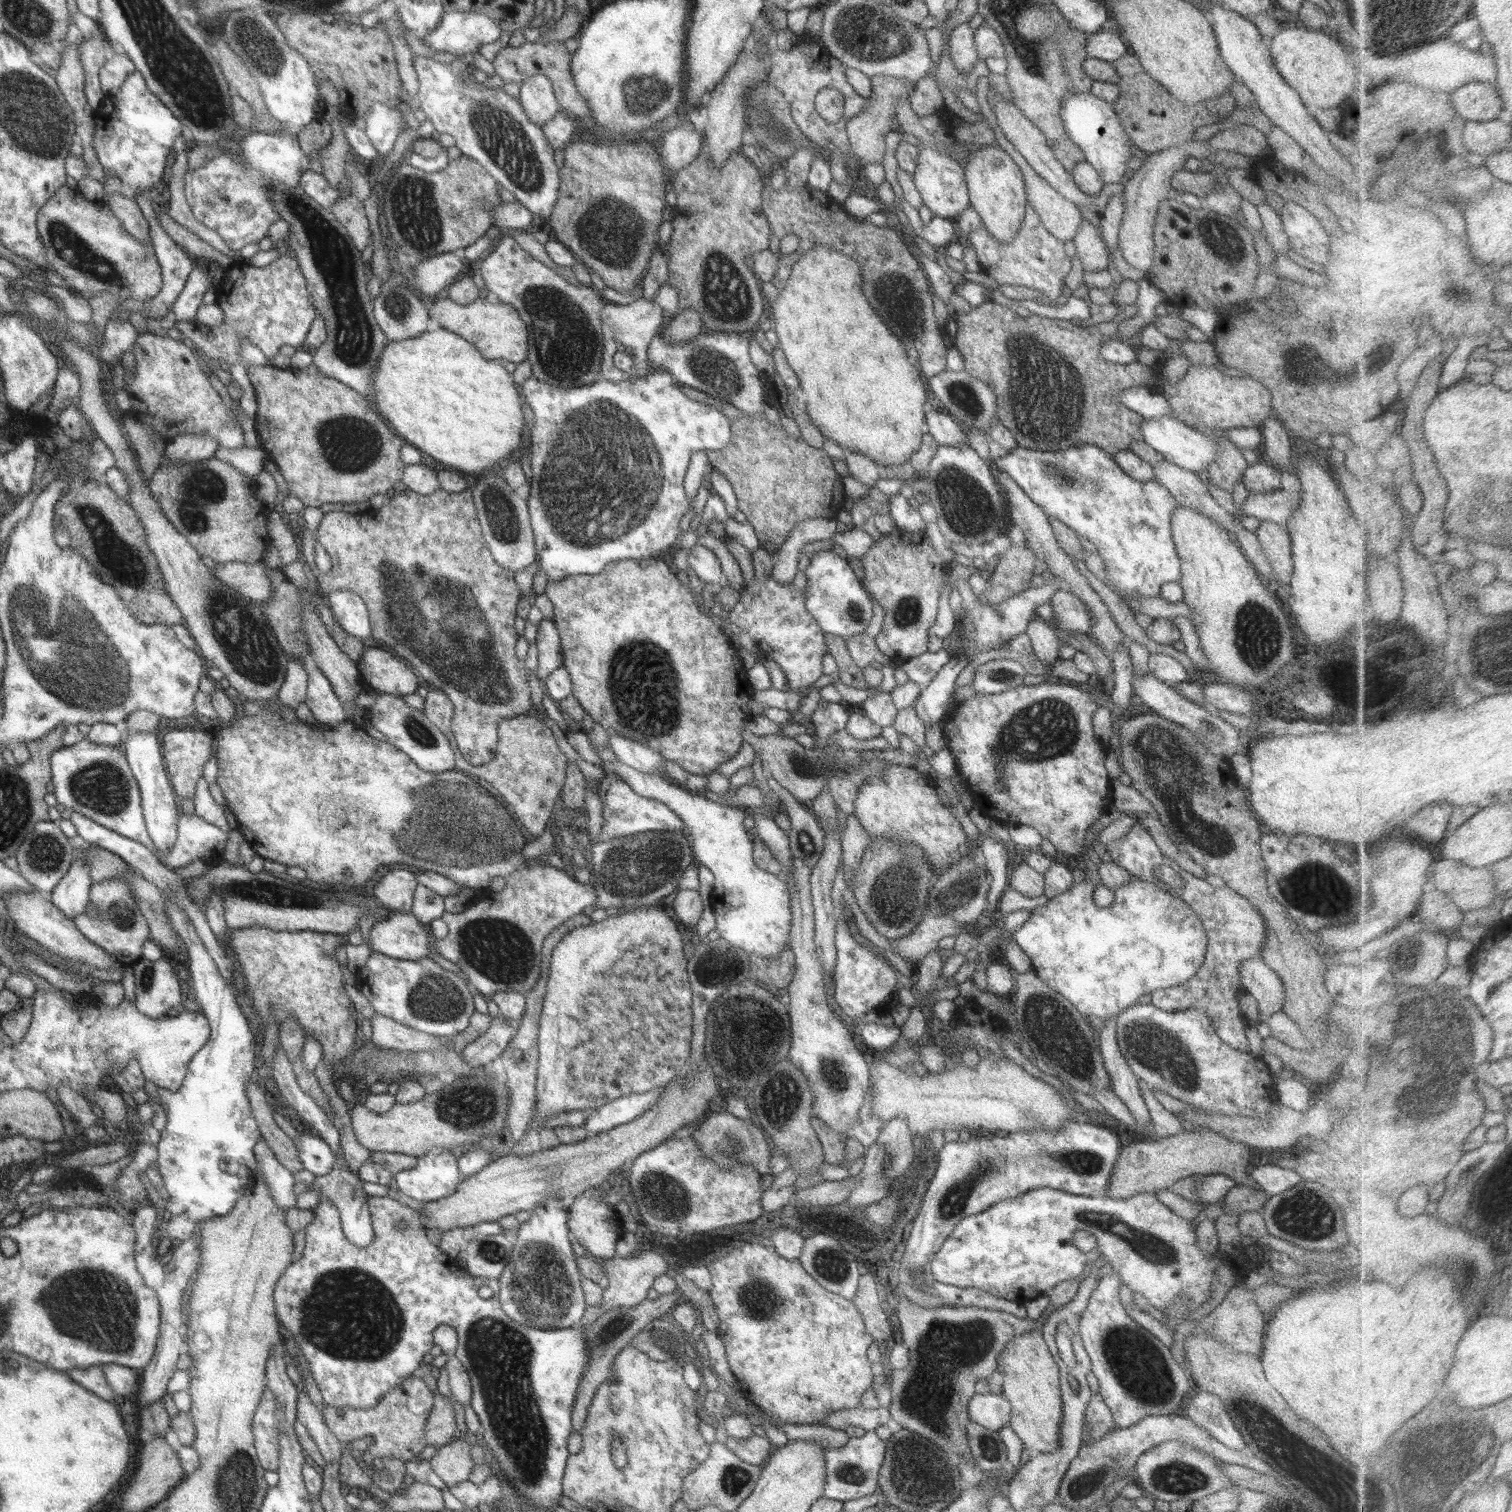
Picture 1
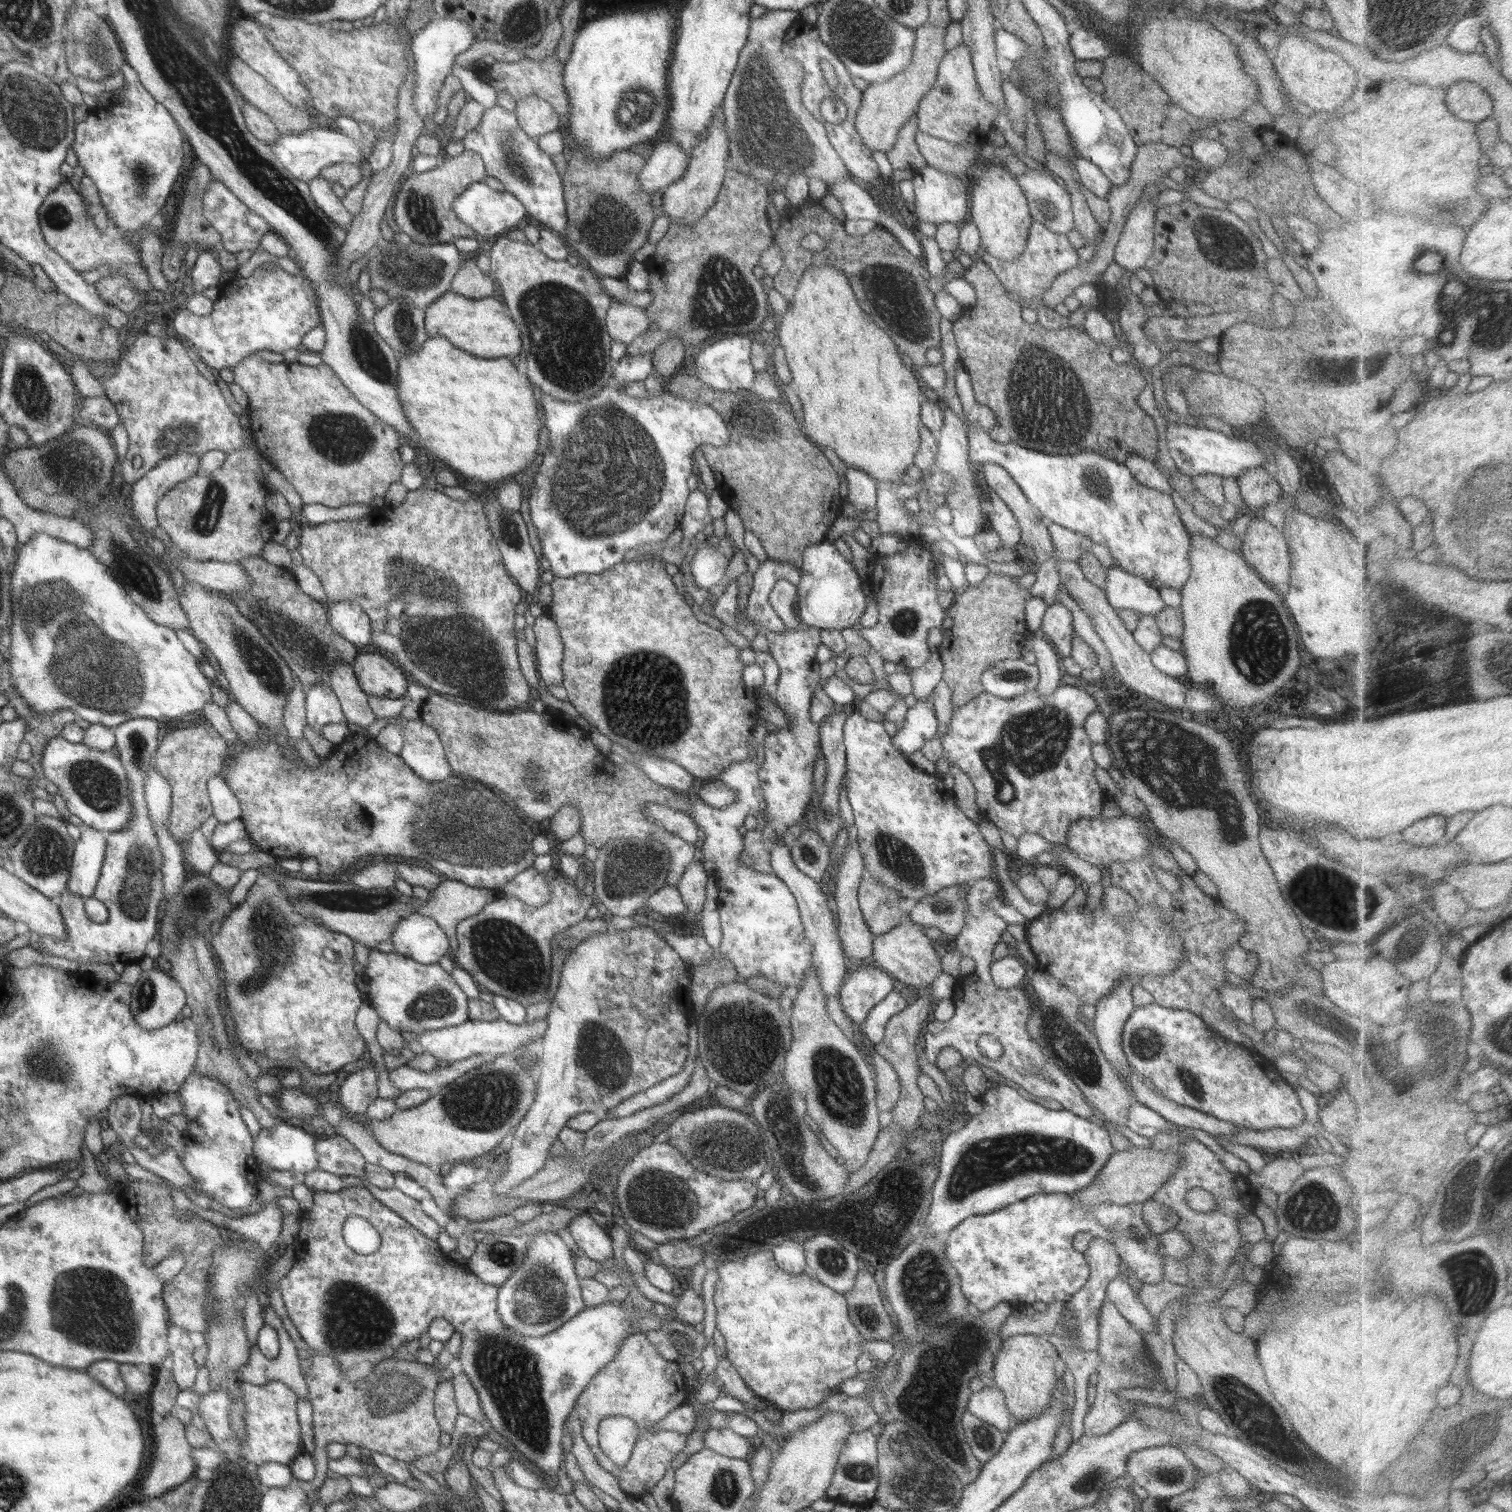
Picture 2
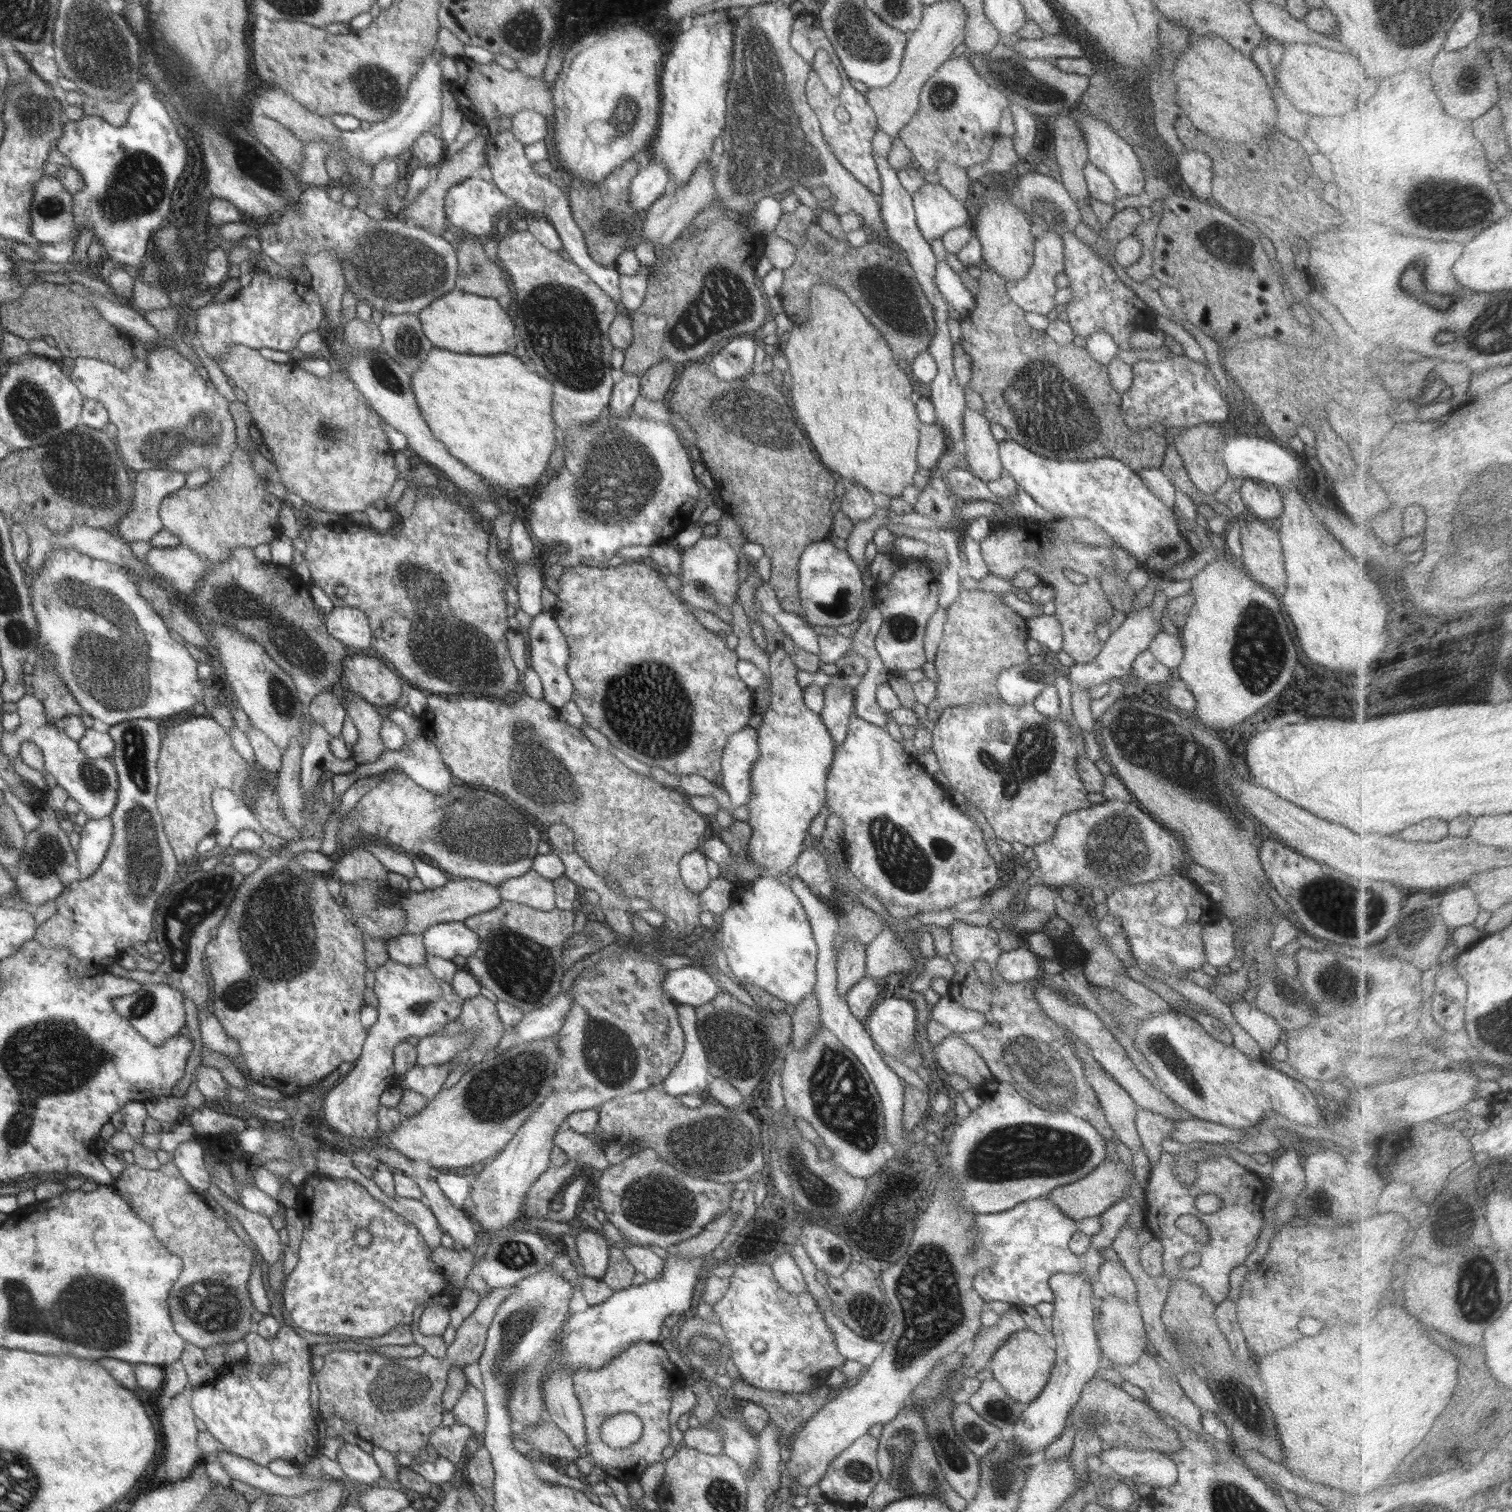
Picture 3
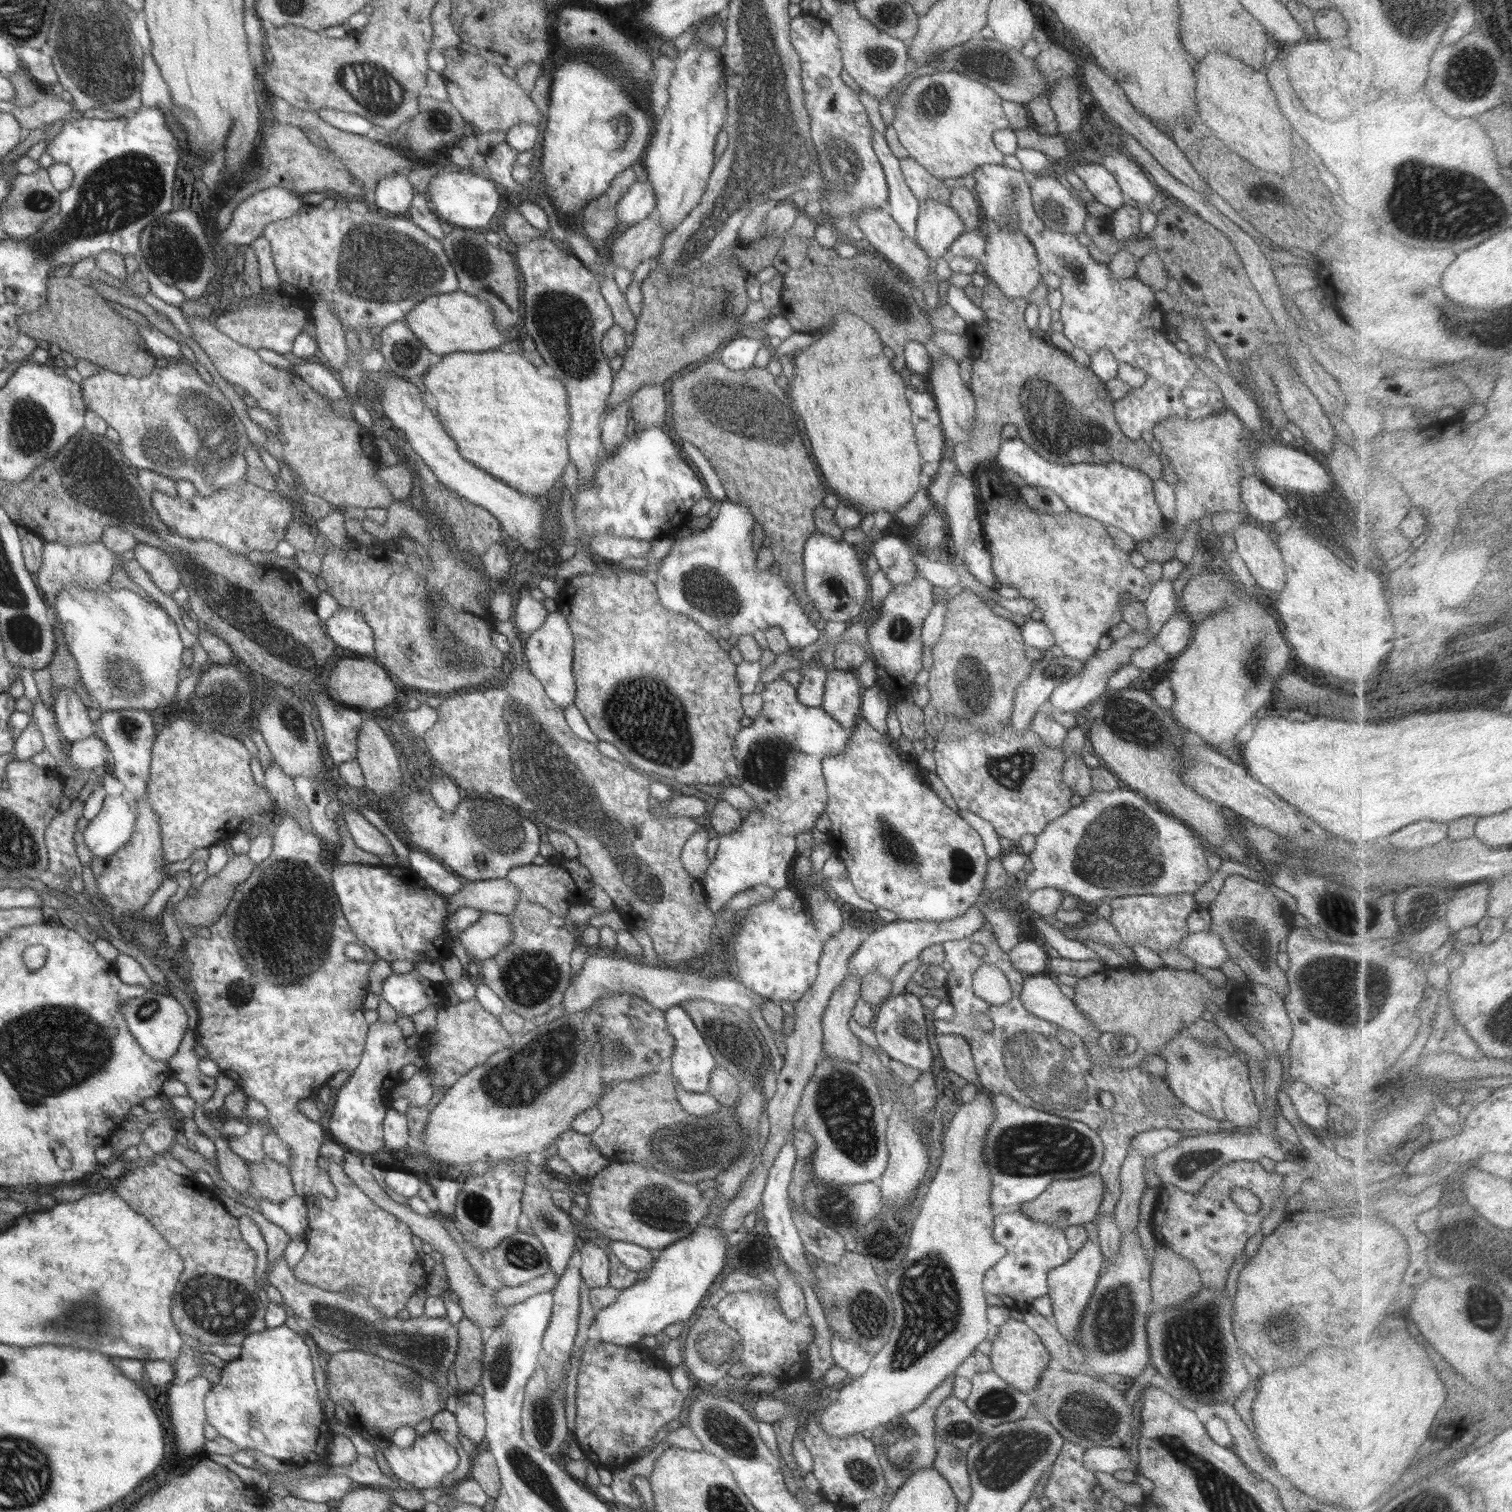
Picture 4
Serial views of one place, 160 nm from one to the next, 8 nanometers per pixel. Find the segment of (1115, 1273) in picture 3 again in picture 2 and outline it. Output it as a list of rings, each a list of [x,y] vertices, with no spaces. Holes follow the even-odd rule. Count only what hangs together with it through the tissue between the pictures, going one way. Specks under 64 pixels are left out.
[[[1120,1276],[1114,1278],[1107,1286],[1106,1295],[1126,1321],[1136,1324],[1144,1333],[1158,1332],[1158,1321],[1142,1304],[1139,1295],[1132,1290],[1126,1280]]]

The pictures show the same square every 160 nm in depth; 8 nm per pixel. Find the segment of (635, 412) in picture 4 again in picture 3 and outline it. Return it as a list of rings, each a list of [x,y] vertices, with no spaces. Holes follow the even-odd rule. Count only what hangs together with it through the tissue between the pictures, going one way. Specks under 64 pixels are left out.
[[[669,360],[655,364],[639,378],[640,394],[649,401],[666,401],[668,387],[674,382],[674,376],[679,374],[679,370],[676,368],[676,364]]]

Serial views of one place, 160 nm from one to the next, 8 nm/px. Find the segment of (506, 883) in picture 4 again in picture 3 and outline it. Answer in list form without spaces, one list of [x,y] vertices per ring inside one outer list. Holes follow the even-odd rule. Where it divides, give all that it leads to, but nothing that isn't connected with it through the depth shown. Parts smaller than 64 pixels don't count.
[[[452,878],[435,890],[424,890],[424,892],[398,891],[390,886],[382,890],[382,903],[390,903],[393,899],[395,905],[400,905],[407,914],[405,932],[408,934],[421,935],[430,926],[462,922],[468,917],[494,910],[501,904],[501,892],[498,887],[486,885],[474,879]]]

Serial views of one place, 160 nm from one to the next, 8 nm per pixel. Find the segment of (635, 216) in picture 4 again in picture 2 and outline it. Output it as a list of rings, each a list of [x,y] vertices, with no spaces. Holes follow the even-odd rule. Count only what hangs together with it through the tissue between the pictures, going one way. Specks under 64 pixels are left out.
[[[672,138],[657,144],[639,172],[641,189],[656,194],[660,188],[681,179],[687,169],[689,155]]]

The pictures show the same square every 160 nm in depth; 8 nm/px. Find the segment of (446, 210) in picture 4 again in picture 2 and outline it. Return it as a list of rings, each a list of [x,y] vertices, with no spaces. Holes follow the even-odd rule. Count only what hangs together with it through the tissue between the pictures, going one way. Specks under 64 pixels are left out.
[[[485,182],[470,185],[452,206],[457,213],[457,217],[466,226],[473,227],[475,234],[480,234],[484,238],[495,239],[504,234],[505,229],[521,227],[529,221],[528,212],[522,204],[521,199],[506,191],[490,188]]]

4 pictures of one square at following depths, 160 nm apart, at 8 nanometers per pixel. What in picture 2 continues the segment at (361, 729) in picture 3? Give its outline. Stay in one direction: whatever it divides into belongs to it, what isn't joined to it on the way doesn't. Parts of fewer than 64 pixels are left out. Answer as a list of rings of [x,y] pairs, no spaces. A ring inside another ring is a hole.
[[[338,662],[330,671],[330,674],[328,674],[328,684],[333,687],[333,690],[337,693],[337,697],[341,701],[341,706],[344,709],[345,717],[348,719],[348,722],[358,724],[358,726],[367,729],[368,726],[376,720],[374,711],[368,702],[369,694],[366,694],[361,688],[354,674],[353,666],[350,663]]]

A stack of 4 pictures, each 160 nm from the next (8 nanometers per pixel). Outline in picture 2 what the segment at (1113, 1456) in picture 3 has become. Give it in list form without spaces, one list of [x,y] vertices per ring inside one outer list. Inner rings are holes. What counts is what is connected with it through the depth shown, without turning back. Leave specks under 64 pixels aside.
[[[1178,1446],[1148,1447],[1131,1452],[1125,1462],[1127,1474],[1133,1483],[1147,1491],[1150,1497],[1161,1500],[1172,1498],[1191,1489],[1204,1472],[1188,1460]]]

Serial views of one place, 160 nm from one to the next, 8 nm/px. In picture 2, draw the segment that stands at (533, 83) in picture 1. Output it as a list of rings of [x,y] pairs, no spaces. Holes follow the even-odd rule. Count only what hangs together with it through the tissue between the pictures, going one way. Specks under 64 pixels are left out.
[[[534,95],[518,100],[514,112],[525,133],[536,139],[560,126],[560,114],[554,112],[549,102]]]

